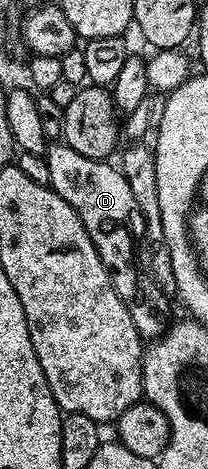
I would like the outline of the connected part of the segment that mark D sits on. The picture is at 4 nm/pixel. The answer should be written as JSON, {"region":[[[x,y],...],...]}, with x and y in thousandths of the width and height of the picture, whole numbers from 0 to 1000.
{"region":[[[313,309],[245,311],[212,337],[240,362],[240,397],[274,416],[308,420],[308,429],[327,429],[327,437],[346,437],[346,446],[365,446],[423,505],[471,535],[481,557],[529,580],[529,603],[577,642],[596,642],[596,659],[615,659],[668,714],[702,727],[755,725],[808,697],[798,638],[769,614],[740,612],[726,620],[702,614],[683,578],[663,571],[663,542],[683,527],[644,503],[644,490],[673,475],[659,465],[625,467],[625,458],[644,463],[668,452],[620,386],[529,343],[428,339]]]}

